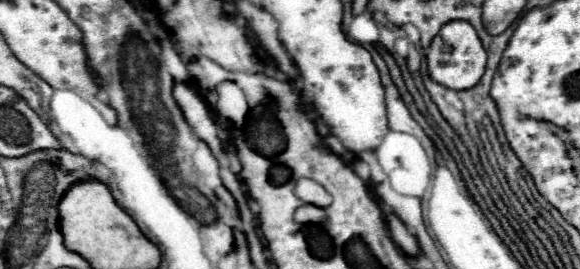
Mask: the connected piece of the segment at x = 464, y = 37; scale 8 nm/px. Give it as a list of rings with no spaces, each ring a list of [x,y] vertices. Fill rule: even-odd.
[[[453,20],[447,22],[439,34],[433,38],[431,46],[427,48],[427,64],[429,64],[429,76],[451,88],[451,90],[467,90],[473,88],[475,84],[479,84],[483,72],[485,72],[485,64],[487,64],[487,52],[475,32],[475,28],[469,22],[463,20]]]

